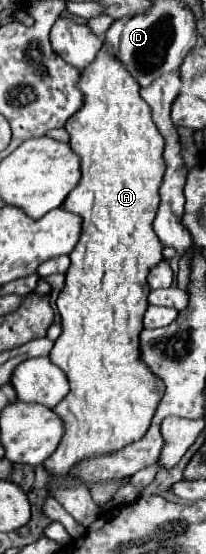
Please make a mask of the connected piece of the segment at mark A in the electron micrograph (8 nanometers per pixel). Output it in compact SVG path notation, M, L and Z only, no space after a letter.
M104 43L102 49L98 51L96 59L80 71L80 79L78 79L78 87L84 95L84 107L80 107L80 111L76 111L76 115L72 115L72 119L68 119L68 123L64 125L64 129L70 133L70 147L80 155L82 159L82 179L80 183L74 187L74 191L66 197L64 201L64 209L70 211L70 213L76 213L82 217L82 233L80 233L80 241L76 243L76 247L72 249L70 253L70 267L66 271L66 285L56 301L58 305L58 311L60 311L60 317L62 317L62 335L56 339L54 343L54 349L50 353L50 359L52 363L56 363L58 367L62 367L68 375L68 381L70 381L70 393L54 407L54 411L64 419L66 423L66 435L62 437L62 443L58 445L58 449L42 463L42 467L52 473L52 475L70 475L70 471L80 463L80 461L86 461L90 457L98 457L98 455L108 455L108 453L116 453L120 449L124 449L126 445L130 443L136 443L144 437L144 433L148 431L150 427L150 421L154 417L154 411L164 395L164 381L160 377L156 377L150 367L140 359L140 333L142 333L142 317L144 317L144 311L148 309L148 293L150 293L150 287L148 287L148 271L152 267L156 267L156 263L162 261L162 243L160 239L156 237L154 229L152 229L152 221L156 217L156 209L158 209L158 203L160 203L160 195L158 195L158 189L162 185L162 177L164 177L164 171L166 171L166 163L164 163L164 137L162 133L158 131L158 127L154 125L152 121L152 115L150 115L150 107L148 103L144 103L144 99L140 97L140 85L136 83L136 79L130 75L130 71L120 63L120 59L114 59L114 55L110 53L108 45Z

